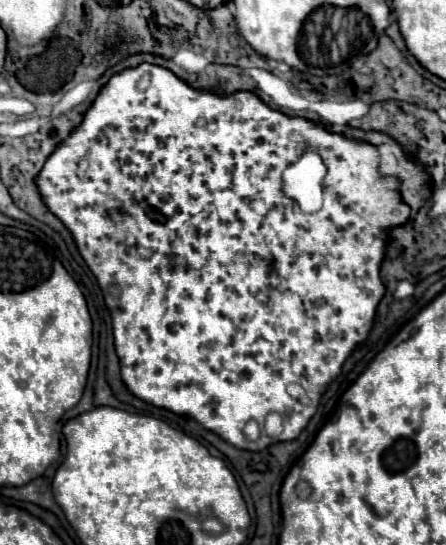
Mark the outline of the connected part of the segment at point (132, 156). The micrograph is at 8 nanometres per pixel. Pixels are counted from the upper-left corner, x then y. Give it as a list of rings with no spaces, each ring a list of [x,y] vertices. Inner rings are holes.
[[[143,62],[135,68],[125,68],[109,78],[109,82],[99,90],[91,108],[83,114],[81,124],[47,156],[47,162],[43,164],[39,178],[35,178],[35,184],[39,186],[39,194],[47,210],[51,210],[51,214],[55,214],[73,234],[79,254],[97,278],[105,304],[111,312],[121,378],[129,392],[157,408],[195,418],[203,428],[215,432],[225,442],[241,450],[259,452],[267,448],[273,438],[261,432],[257,442],[249,442],[241,432],[245,422],[255,420],[257,424],[263,424],[269,412],[277,412],[283,418],[283,432],[279,440],[295,440],[315,414],[329,382],[339,376],[347,356],[369,336],[375,310],[385,296],[379,266],[383,262],[383,250],[387,250],[387,234],[393,228],[407,224],[411,216],[411,208],[403,202],[399,192],[399,178],[383,176],[379,164],[381,152],[375,144],[329,132],[321,124],[305,118],[287,116],[269,108],[253,92],[239,90],[229,96],[219,96],[213,90],[189,86],[185,80],[177,78],[163,66]],[[307,146],[317,146],[317,152],[323,156],[329,168],[323,182],[325,204],[315,214],[303,214],[299,206],[281,190],[281,172],[291,162],[295,162]],[[121,182],[151,182],[151,190],[121,190]],[[289,384],[299,384],[305,390],[309,402],[303,404],[297,398],[291,398],[287,392]]]

